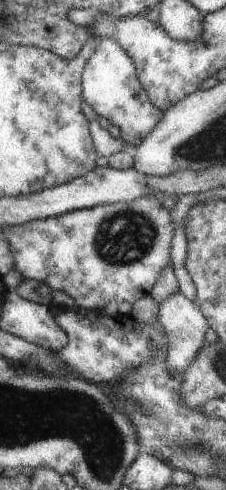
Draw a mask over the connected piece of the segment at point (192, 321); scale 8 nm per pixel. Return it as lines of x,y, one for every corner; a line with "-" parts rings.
179,290
159,302
158,324
165,328
168,337
166,364
171,375
182,375
192,362
194,355
205,345
205,334
209,329
205,316
194,301

